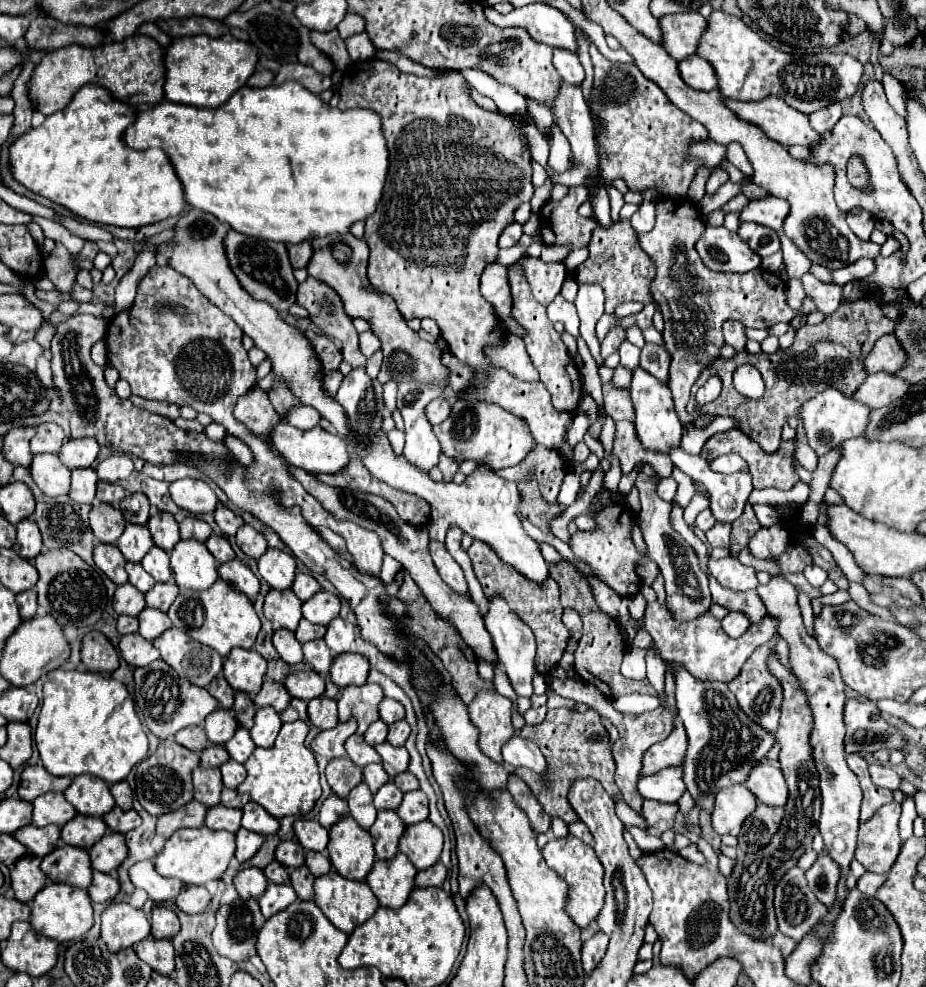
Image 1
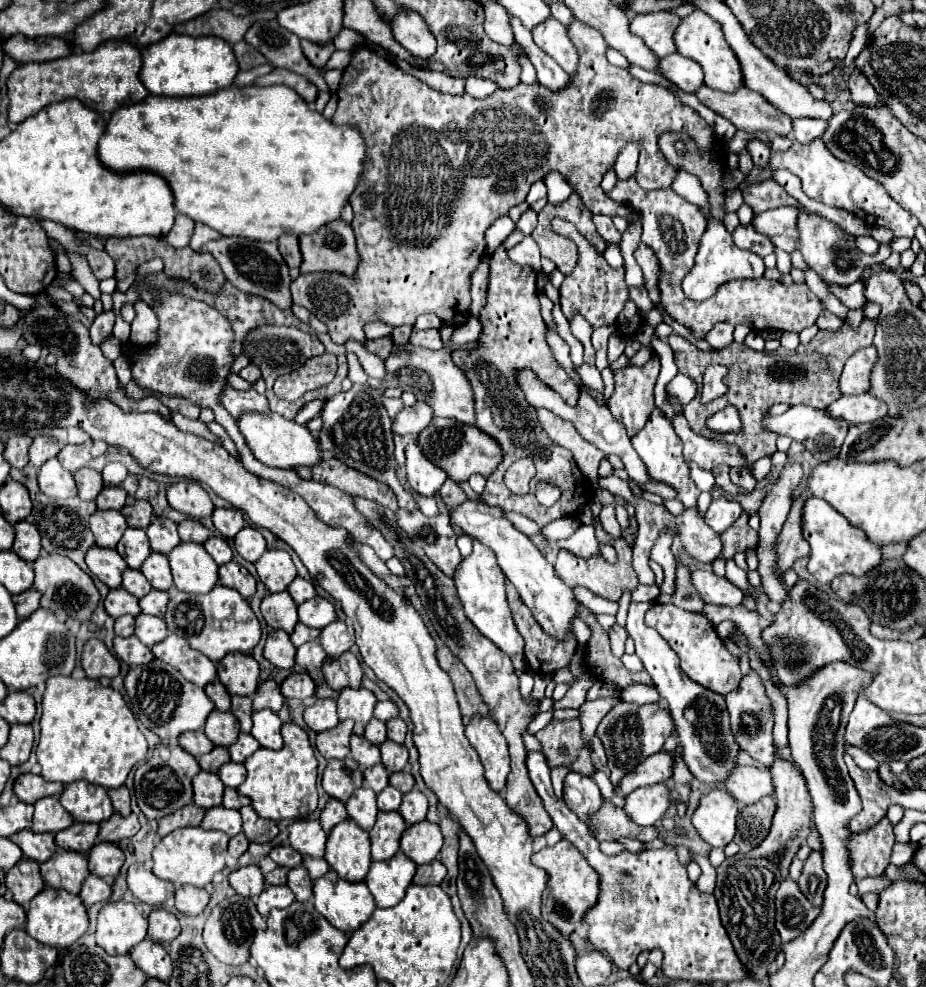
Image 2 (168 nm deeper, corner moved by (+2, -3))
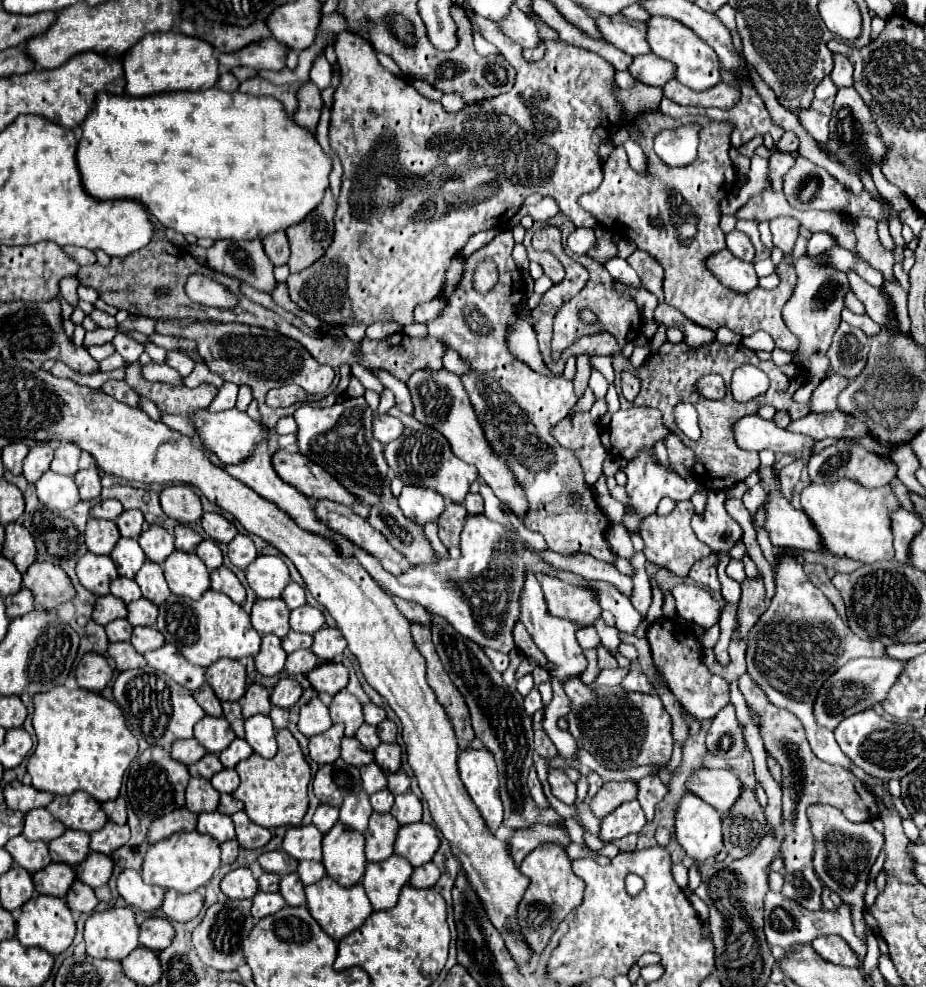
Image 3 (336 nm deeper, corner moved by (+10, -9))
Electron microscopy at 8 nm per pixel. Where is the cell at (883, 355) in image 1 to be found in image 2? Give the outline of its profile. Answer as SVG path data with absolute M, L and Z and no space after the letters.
M868 346L868 348L862 348L858 350L854 356L848 358L846 366L844 366L844 372L840 376L840 392L842 394L862 394L868 390L868 380L870 380L870 372L872 372L872 366L876 362L878 354L876 354L876 348L874 346Z

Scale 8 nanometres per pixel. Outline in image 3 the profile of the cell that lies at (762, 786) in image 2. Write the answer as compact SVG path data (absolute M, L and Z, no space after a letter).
M720 768L696 770L686 782L686 786L690 792L704 798L704 802L714 806L722 814L726 814L736 804L744 788L742 780L734 772Z

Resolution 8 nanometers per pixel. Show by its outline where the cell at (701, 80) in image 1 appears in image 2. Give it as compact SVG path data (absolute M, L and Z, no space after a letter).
M676 52L672 56L660 58L658 60L658 70L664 74L664 78L668 78L680 90L690 92L690 94L694 94L704 84L700 64L696 64L694 60L684 58L684 56L676 54Z

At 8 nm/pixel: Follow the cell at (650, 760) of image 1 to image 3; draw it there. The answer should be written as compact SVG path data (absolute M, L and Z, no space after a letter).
M622 780L622 782L606 782L598 794L590 802L590 810L594 816L604 818L612 810L616 810L622 802L634 800L638 796L638 784L634 780Z

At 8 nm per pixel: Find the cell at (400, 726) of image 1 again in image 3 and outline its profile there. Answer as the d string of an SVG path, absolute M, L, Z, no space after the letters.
M384 720L380 726L378 726L378 736L382 742L388 742L388 744L394 744L396 742L396 724L392 720Z

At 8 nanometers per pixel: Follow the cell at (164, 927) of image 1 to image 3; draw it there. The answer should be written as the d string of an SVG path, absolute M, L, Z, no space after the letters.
M154 916L140 924L140 944L154 952L164 950L172 942L172 938L174 938L174 928L166 918Z

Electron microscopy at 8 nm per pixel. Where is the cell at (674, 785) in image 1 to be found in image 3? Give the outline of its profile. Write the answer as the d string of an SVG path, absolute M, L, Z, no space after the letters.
M630 800L624 802L622 806L618 806L614 812L610 812L604 820L602 820L602 828L600 828L600 838L604 842L614 840L614 838L622 838L626 834L638 834L646 824L646 816L644 810L640 806L638 800Z

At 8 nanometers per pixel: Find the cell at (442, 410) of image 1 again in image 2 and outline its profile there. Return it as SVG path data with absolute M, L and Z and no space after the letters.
M416 402L414 406L408 406L400 410L392 422L392 432L398 436L406 434L418 434L432 422L432 408L424 402Z

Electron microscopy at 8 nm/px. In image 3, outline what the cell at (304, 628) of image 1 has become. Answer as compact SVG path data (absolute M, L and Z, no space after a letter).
M290 630L288 636L282 640L282 648L292 654L294 650L300 650L300 648L310 648L312 646L312 636L306 636L306 634L300 634L300 632L294 632Z

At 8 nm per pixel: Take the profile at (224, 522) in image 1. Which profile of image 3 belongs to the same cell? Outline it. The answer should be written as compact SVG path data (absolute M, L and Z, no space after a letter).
M204 514L202 516L202 528L210 534L210 538L212 540L216 540L216 542L230 542L236 534L238 534L238 530L236 530L236 526L232 524L232 522L228 522L224 516L220 516L220 514Z

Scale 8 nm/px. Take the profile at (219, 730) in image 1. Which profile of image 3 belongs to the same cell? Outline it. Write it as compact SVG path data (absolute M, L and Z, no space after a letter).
M204 716L196 726L194 726L194 738L212 754L222 752L224 748L230 746L230 742L236 738L234 730L226 722L226 718L214 718L214 716Z

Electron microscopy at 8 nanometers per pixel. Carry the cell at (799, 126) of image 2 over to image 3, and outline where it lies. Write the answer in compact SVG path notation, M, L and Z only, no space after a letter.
M784 132L782 140L778 142L778 148L782 152L794 152L794 150L798 150L798 144L800 144L800 140L798 140L798 136L794 132Z

